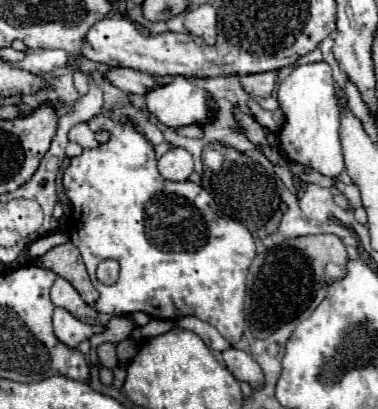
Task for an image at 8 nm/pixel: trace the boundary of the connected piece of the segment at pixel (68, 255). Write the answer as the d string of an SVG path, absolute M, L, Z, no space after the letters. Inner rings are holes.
M65 243L65 245L57 245L51 251L47 251L43 257L35 259L37 265L45 265L47 269L53 269L59 277L67 279L83 297L83 301L93 307L99 299L99 291L93 287L93 283L89 281L87 269L81 261L81 253L73 243Z

